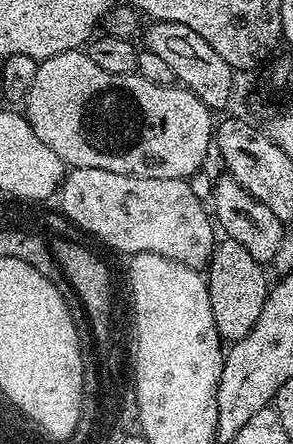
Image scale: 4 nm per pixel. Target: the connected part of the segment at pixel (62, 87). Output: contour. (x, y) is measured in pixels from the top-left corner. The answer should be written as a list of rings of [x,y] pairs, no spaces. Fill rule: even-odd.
[[[81,49],[60,52],[39,61],[24,113],[36,136],[40,136],[67,167],[104,168],[104,172],[120,172],[124,176],[193,179],[216,138],[215,115],[200,96],[185,86],[152,84],[152,80],[144,80],[137,72],[113,74],[100,68],[100,64]]]

